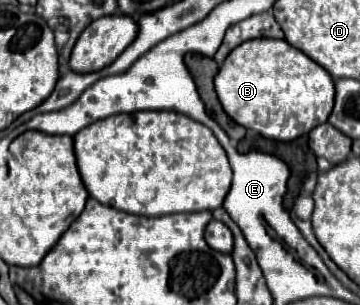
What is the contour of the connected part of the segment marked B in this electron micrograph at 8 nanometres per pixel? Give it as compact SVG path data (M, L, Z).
M255 38L237 46L215 76L225 112L241 126L265 138L289 142L327 122L335 100L335 82L317 62L285 40Z

